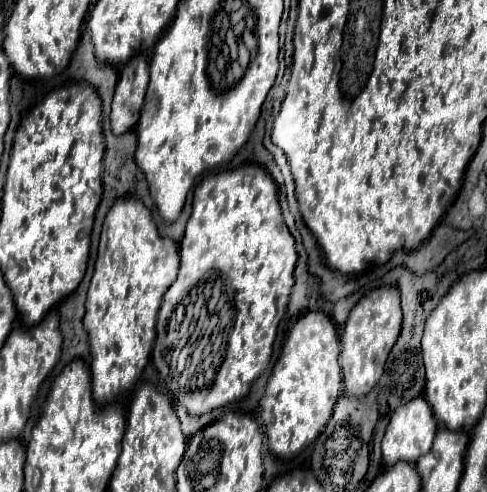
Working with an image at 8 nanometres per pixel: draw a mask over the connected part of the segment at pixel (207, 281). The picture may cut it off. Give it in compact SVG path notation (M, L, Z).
M243 165L243 167L235 169L235 171L223 171L223 173L207 175L199 183L199 187L195 189L193 219L189 219L189 223L187 223L185 237L179 243L179 249L181 249L179 275L177 275L175 283L169 287L169 291L165 293L163 303L161 303L159 319L157 319L157 339L155 339L151 359L153 359L159 375L167 383L167 389L173 393L173 397L179 403L183 403L191 415L199 417L203 413L211 413L213 409L229 405L229 403L233 403L233 401L237 401L237 399L241 399L241 397L245 397L249 393L251 383L269 365L277 325L279 325L279 321L283 319L283 315L287 311L289 295L291 295L291 289L293 289L293 269L295 269L295 263L297 263L297 251L295 251L295 241L293 241L293 237L291 237L291 233L289 233L289 229L287 229L285 221L283 221L283 215L281 215L281 207L279 207L279 201L277 201L277 183L267 173L267 169L263 169L261 165Z

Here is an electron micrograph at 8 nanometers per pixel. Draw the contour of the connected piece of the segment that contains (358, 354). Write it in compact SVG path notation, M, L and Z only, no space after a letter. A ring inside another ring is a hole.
M379 287L365 295L351 311L341 333L339 365L343 371L343 391L347 395L367 395L381 379L385 361L401 331L401 303L395 287Z

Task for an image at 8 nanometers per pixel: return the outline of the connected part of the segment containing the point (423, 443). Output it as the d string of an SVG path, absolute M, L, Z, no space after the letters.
M415 397L409 403L403 403L403 407L399 407L393 413L391 423L387 427L387 433L383 437L383 445L381 445L383 463L385 465L395 465L397 461L415 463L421 455L431 451L431 443L433 443L435 433L437 433L437 421L433 417L433 411L431 411L429 403L423 397Z

